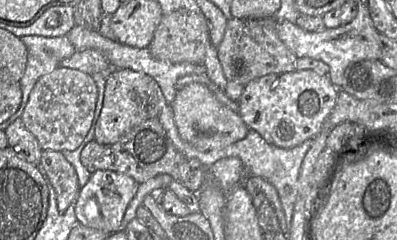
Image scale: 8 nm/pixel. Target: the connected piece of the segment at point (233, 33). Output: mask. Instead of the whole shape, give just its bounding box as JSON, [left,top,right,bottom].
[216,18,298,85]

